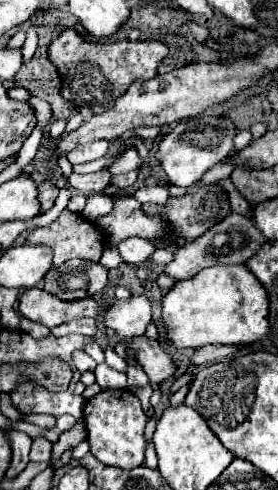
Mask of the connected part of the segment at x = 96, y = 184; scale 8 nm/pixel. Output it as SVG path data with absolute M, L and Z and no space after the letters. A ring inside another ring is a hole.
M103 169L103 171L97 171L97 173L89 173L89 175L71 173L69 179L71 179L69 185L73 187L73 191L77 191L81 195L89 195L89 193L101 193L109 185L111 175ZM83 189L85 189L85 193L83 193Z

